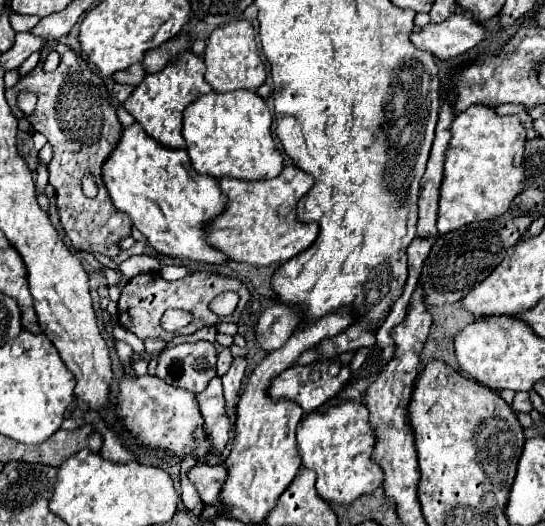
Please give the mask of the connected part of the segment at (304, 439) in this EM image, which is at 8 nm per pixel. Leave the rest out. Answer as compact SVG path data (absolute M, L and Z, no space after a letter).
M349 402L337 404L337 408L329 408L329 412L325 412L325 416L317 416L317 412L315 412L313 416L307 416L305 420L301 420L301 424L297 426L297 450L301 454L303 466L309 470L315 470L315 474L317 474L317 494L325 502L333 502L333 504L341 504L341 506L349 506L357 498L361 498L365 494L373 494L381 486L383 472L371 460L373 444L375 444L375 436L369 426L369 412L363 402L361 404L349 404Z

